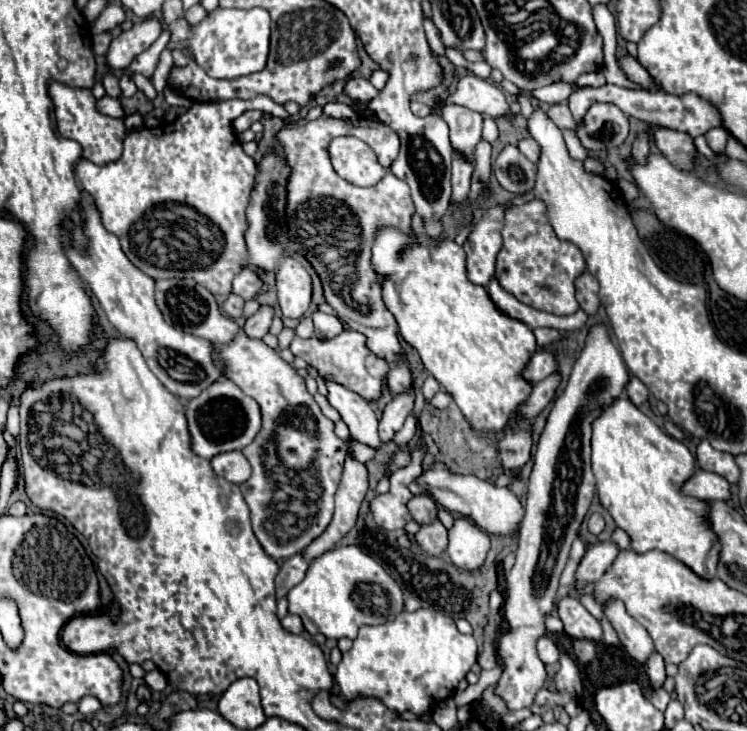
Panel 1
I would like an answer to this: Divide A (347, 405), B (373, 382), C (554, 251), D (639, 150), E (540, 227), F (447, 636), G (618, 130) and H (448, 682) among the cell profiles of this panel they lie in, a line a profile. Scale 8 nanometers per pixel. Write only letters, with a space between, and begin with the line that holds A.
A
B
C E
D
F H
G

